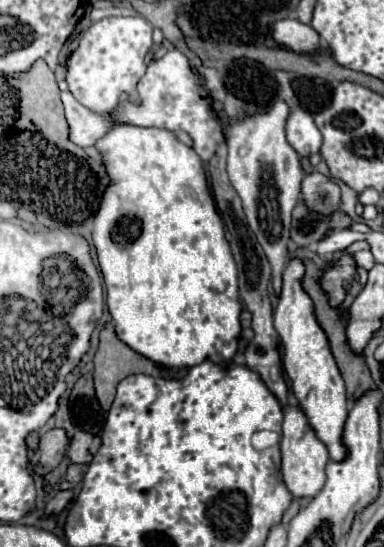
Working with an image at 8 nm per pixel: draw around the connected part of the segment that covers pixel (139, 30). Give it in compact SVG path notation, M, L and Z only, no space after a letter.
M108 16L94 22L66 60L66 84L72 96L96 114L112 114L122 94L140 104L136 84L146 72L144 58L152 48L152 30L154 26L142 16Z

